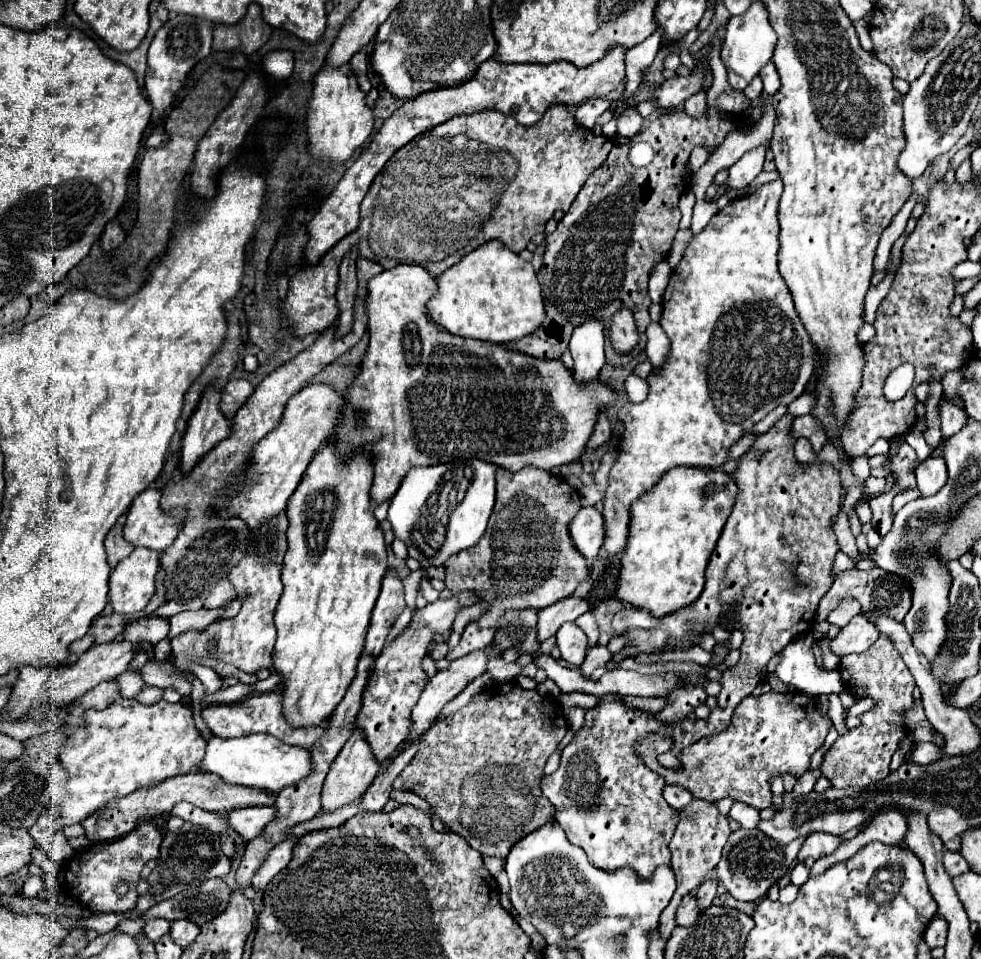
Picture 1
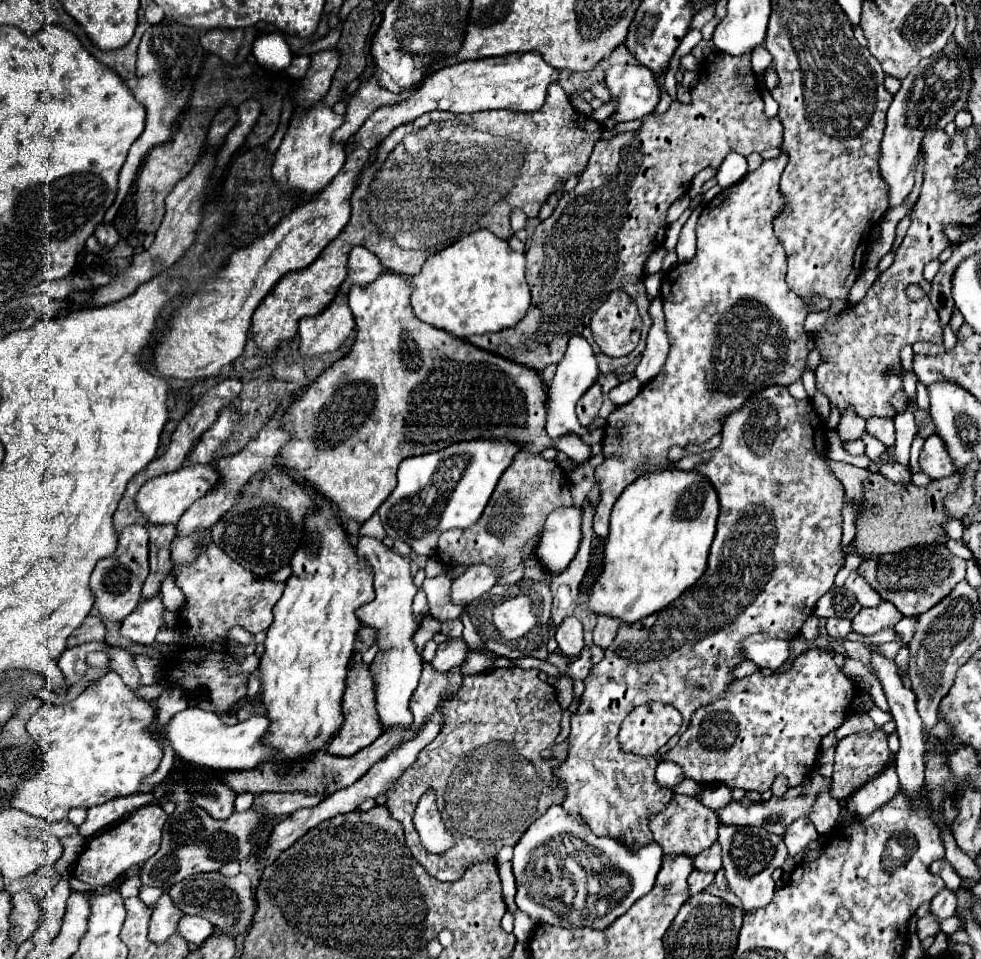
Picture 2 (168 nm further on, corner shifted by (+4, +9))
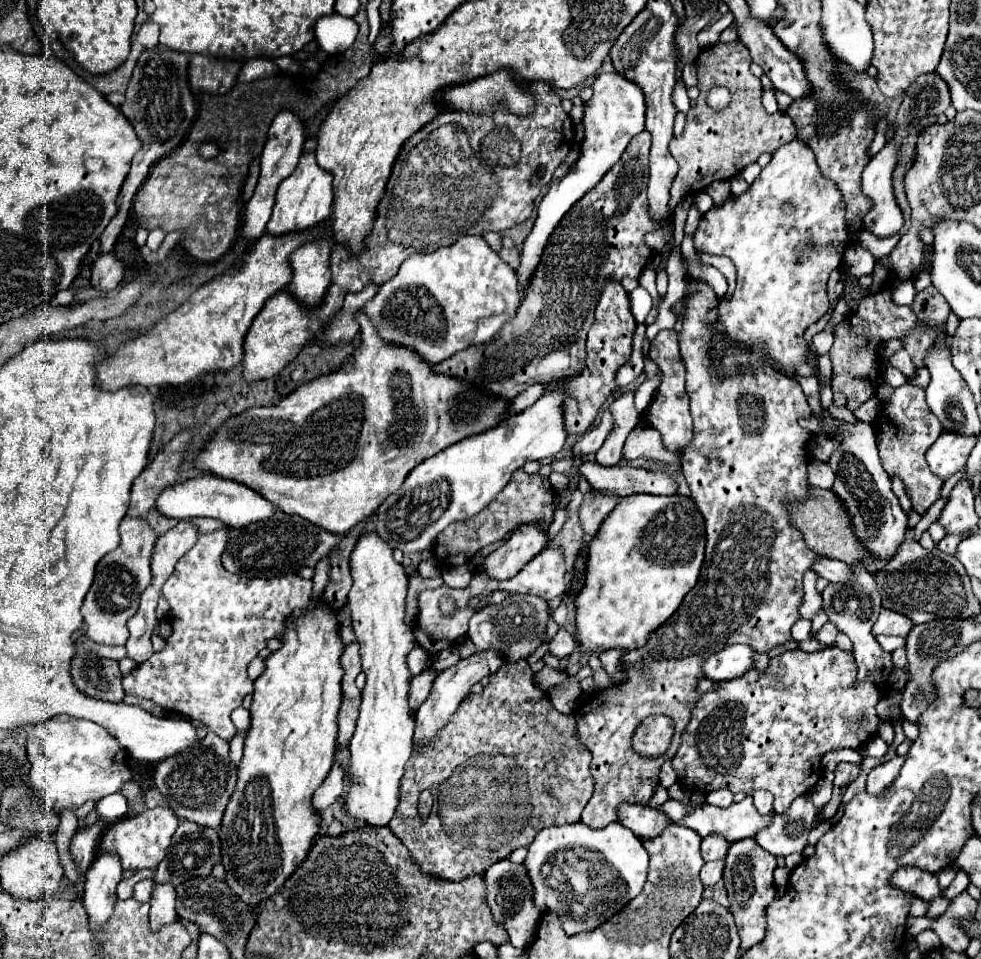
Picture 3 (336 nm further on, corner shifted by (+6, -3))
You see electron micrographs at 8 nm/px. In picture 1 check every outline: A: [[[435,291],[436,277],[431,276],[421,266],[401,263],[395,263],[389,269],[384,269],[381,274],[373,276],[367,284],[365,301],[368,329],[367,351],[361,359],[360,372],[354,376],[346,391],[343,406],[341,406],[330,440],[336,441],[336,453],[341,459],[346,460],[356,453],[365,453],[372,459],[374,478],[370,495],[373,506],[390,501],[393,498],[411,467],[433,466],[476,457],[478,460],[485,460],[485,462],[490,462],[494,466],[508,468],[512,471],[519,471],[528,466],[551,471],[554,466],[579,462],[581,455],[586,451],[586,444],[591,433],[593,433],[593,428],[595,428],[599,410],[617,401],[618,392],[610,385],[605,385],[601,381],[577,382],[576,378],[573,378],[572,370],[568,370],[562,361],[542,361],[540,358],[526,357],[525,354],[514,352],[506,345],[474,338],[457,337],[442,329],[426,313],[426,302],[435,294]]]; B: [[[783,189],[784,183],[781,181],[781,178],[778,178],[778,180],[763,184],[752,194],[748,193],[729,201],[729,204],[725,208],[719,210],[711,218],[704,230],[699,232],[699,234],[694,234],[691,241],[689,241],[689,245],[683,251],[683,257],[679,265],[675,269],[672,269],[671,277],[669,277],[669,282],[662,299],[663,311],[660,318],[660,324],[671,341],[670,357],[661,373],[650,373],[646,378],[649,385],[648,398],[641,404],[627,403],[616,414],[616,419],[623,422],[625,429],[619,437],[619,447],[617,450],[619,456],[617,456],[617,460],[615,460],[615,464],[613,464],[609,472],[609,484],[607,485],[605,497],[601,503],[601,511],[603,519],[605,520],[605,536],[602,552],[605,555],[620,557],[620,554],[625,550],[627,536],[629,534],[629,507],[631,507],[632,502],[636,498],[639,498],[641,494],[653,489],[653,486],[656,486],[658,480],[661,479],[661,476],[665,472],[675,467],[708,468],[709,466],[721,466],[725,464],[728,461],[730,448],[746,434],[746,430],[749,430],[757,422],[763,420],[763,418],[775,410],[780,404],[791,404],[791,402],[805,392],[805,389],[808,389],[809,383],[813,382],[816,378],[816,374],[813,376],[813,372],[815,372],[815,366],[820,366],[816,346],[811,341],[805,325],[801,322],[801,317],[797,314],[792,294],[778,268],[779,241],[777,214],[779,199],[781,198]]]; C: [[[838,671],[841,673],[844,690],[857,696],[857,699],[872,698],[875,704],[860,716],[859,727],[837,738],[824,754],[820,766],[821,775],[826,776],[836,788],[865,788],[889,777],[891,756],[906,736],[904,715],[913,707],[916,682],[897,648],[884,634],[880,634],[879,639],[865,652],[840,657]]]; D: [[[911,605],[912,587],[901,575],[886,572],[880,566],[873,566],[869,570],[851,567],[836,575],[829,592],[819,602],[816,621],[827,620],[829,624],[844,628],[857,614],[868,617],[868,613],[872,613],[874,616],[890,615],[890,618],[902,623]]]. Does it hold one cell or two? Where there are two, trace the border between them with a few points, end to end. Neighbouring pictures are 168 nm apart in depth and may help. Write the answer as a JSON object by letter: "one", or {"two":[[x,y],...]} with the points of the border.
{"A":"one","B":"one","C":"one","D":{"two":[[862,612],[860,604],[853,597],[847,597],[827,615],[826,619]]}}

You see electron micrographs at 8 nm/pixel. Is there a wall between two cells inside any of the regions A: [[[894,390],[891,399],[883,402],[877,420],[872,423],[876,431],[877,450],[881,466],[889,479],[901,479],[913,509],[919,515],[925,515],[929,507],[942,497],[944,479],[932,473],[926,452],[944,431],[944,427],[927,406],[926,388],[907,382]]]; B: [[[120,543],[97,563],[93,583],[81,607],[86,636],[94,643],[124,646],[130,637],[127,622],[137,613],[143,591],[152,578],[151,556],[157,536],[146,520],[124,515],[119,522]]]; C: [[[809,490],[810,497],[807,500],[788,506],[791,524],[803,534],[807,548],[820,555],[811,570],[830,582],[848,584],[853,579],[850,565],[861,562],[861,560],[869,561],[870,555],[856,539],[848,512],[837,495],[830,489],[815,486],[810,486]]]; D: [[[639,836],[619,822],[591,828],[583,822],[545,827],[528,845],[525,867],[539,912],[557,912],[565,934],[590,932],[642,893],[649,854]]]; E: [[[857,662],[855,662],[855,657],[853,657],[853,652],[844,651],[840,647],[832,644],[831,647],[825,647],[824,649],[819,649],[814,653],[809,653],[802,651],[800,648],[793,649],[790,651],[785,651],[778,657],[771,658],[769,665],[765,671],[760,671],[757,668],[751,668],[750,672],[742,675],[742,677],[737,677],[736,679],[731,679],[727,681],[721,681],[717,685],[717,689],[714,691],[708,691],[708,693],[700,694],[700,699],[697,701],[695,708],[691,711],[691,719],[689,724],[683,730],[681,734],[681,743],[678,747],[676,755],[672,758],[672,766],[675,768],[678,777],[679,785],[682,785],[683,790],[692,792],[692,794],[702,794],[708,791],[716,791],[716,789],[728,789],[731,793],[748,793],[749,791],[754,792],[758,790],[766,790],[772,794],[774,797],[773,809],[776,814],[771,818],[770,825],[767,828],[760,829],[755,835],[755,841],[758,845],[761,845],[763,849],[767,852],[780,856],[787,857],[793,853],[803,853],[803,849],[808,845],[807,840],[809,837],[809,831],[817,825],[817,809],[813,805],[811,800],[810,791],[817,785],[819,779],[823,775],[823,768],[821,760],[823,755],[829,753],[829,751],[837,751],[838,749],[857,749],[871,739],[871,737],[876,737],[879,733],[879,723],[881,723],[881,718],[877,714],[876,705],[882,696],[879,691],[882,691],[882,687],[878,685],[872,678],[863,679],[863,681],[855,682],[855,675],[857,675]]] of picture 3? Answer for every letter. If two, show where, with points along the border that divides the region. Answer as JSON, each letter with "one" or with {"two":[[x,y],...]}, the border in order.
{"A":"one","B":"one","C":{"two":[[820,556],[838,558],[849,565]]},"D":"one","E":{"two":[[809,794],[804,793],[800,795],[785,810],[776,814]]}}

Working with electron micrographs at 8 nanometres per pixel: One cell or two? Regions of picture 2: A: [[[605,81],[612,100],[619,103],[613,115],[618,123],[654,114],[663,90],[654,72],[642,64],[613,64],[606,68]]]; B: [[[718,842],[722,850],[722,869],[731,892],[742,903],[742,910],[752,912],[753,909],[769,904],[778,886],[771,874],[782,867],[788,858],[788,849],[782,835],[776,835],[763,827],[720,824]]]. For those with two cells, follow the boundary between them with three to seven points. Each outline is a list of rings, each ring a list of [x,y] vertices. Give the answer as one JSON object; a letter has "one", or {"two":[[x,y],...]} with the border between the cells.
{"A":"one","B":"one"}

